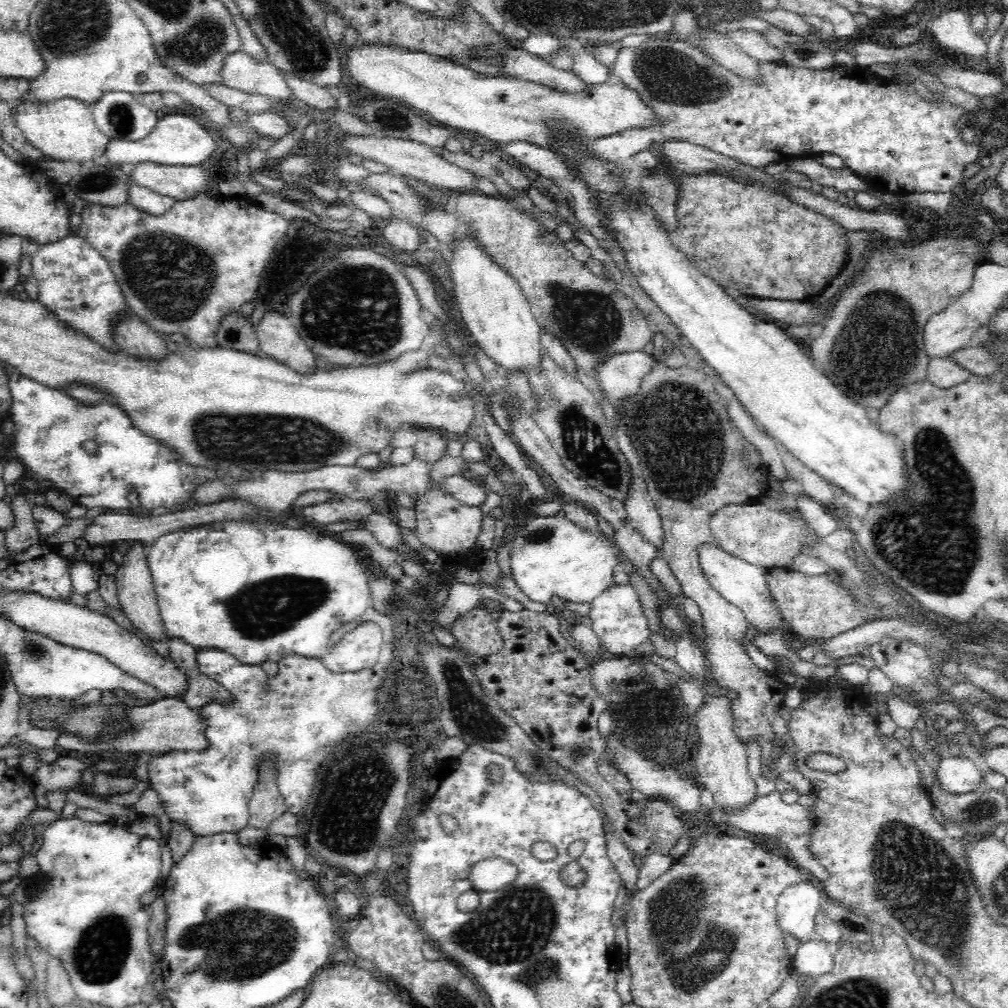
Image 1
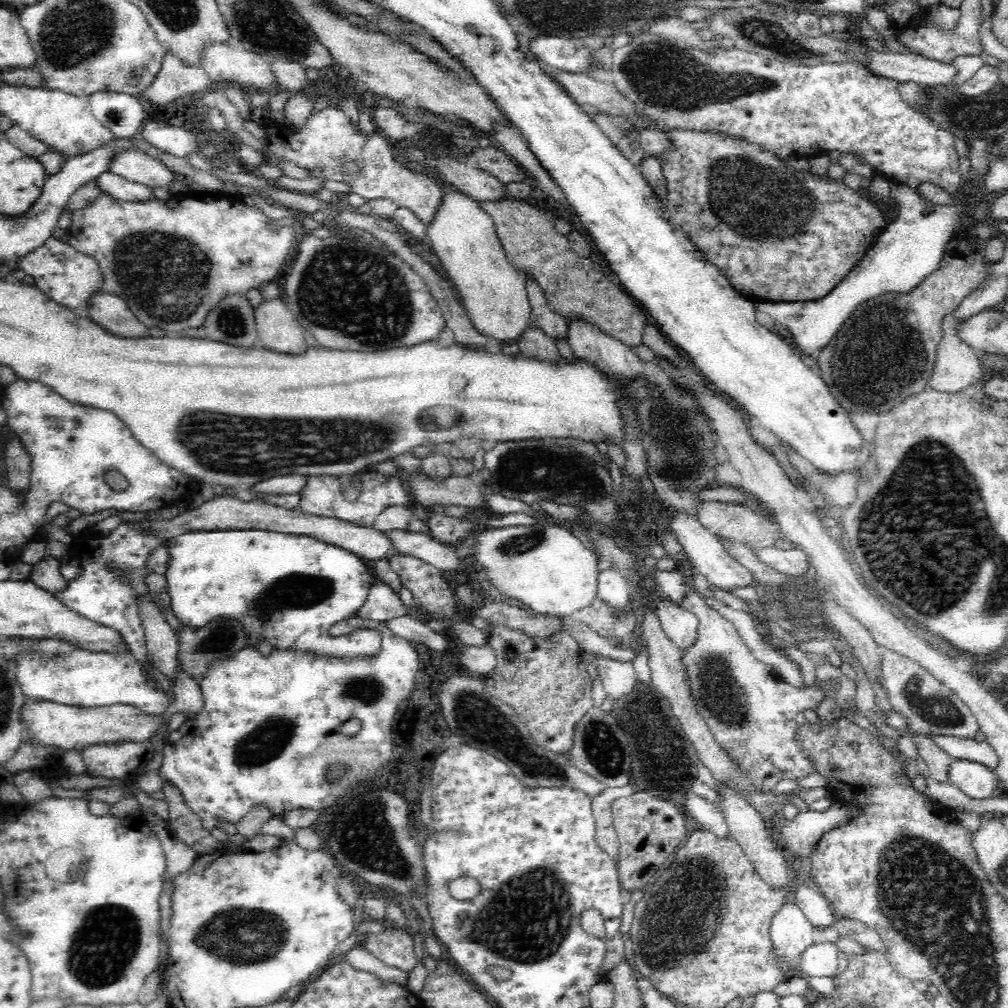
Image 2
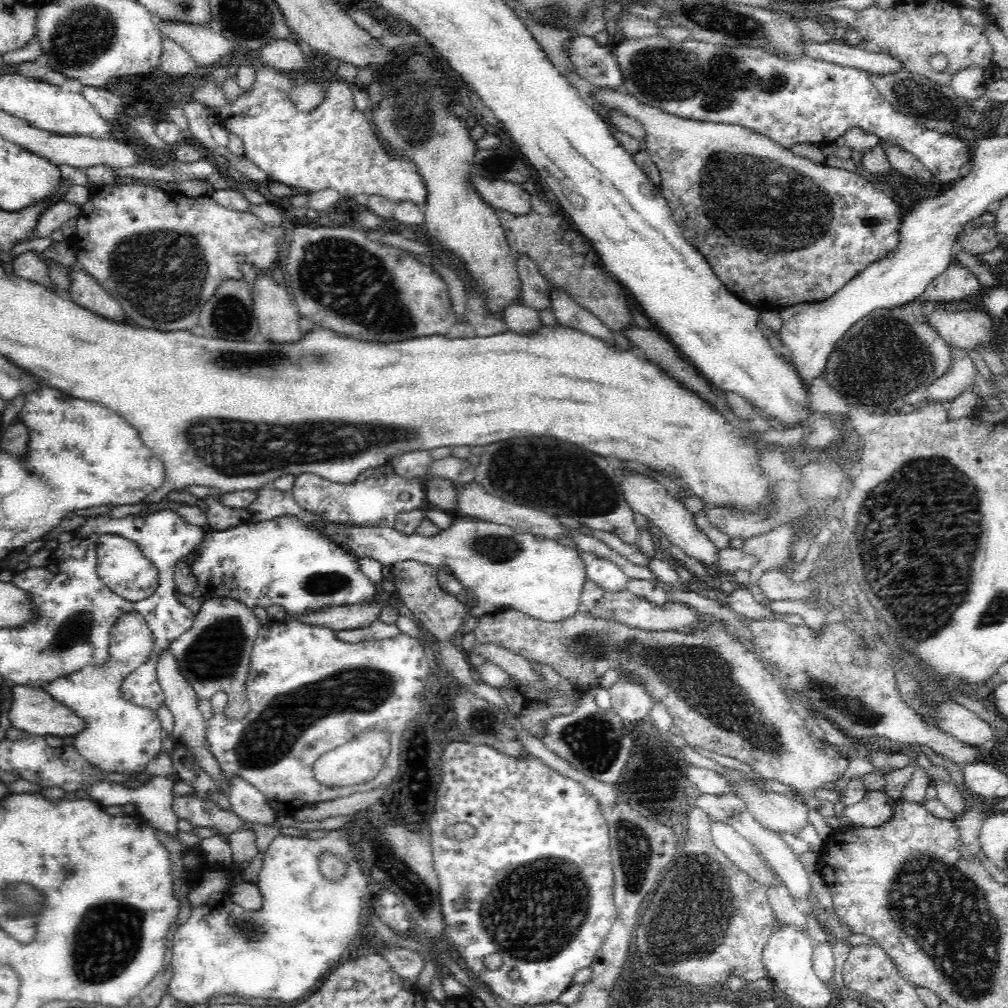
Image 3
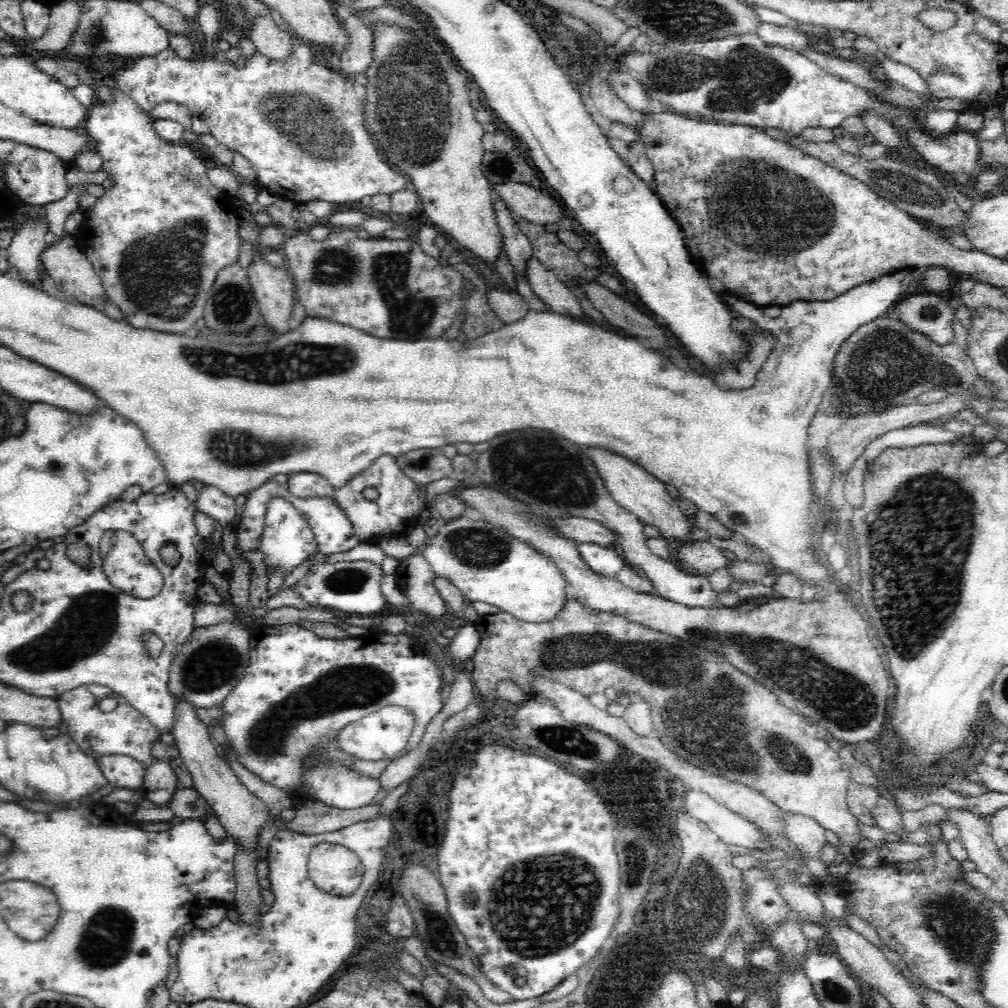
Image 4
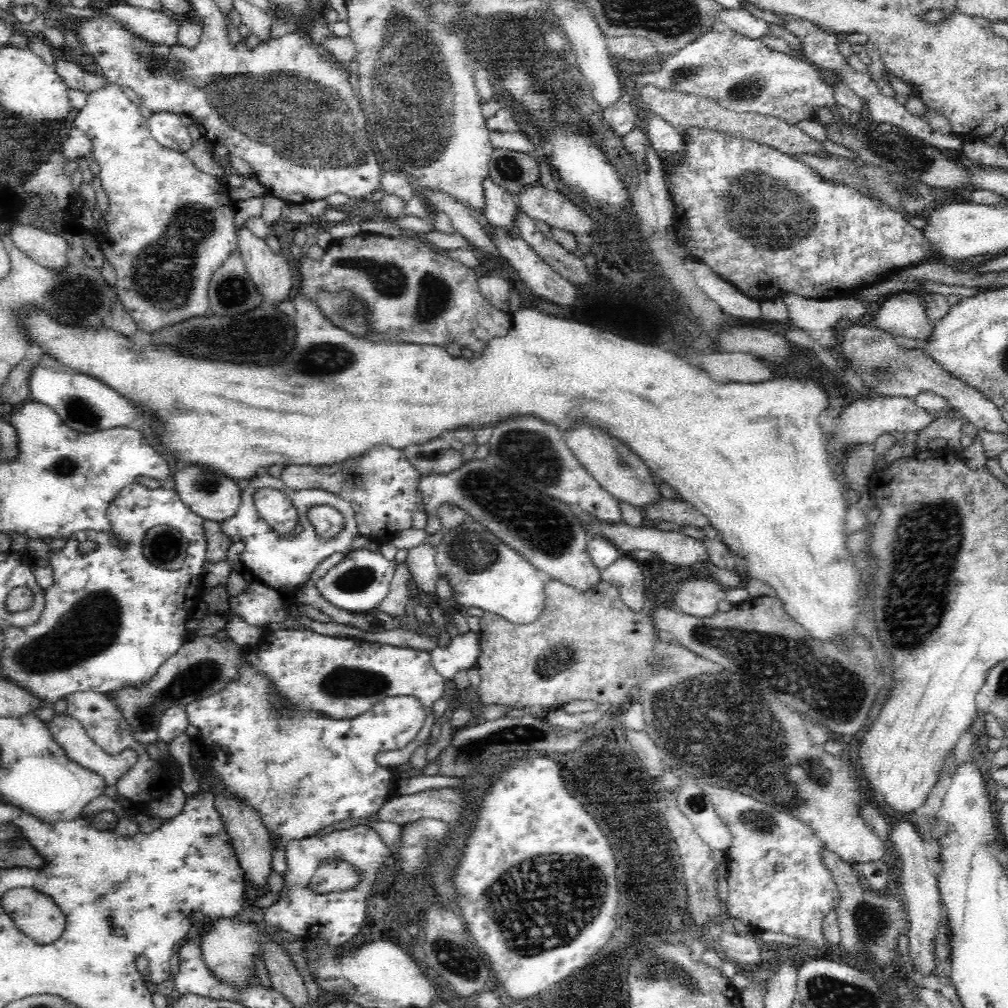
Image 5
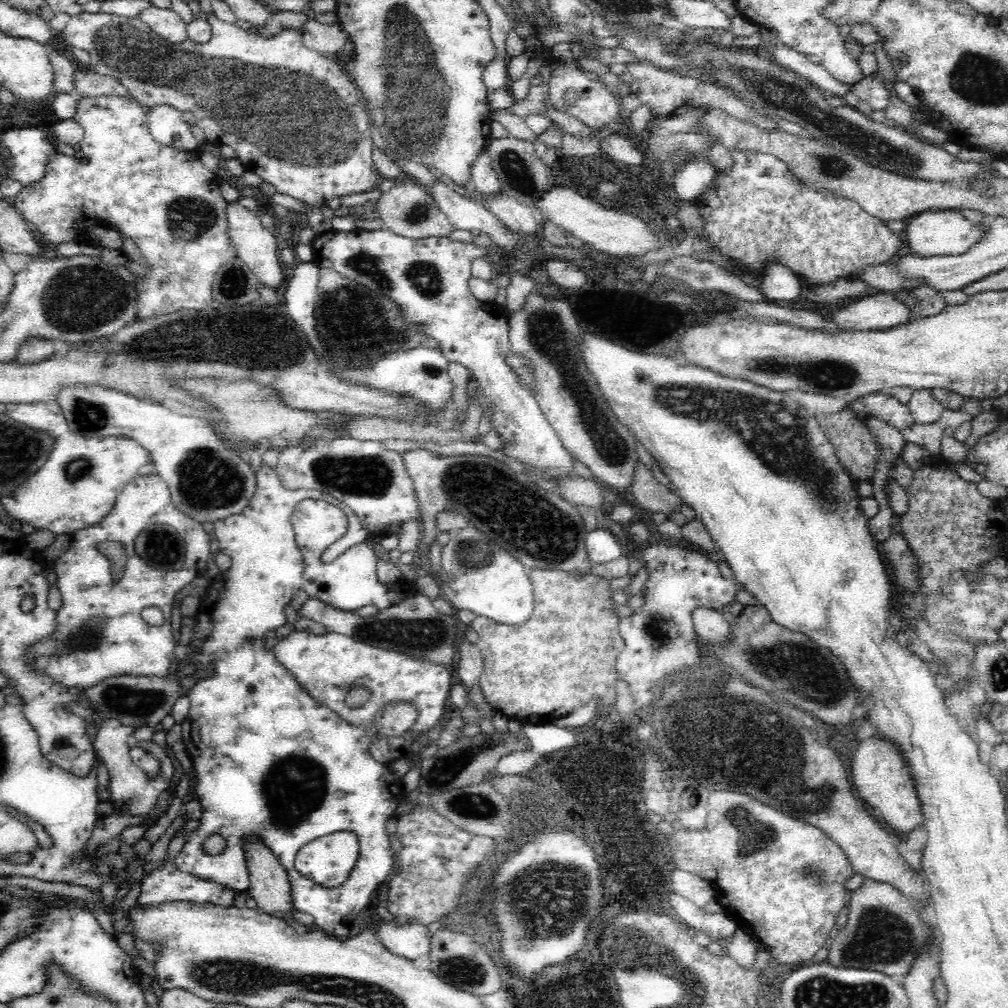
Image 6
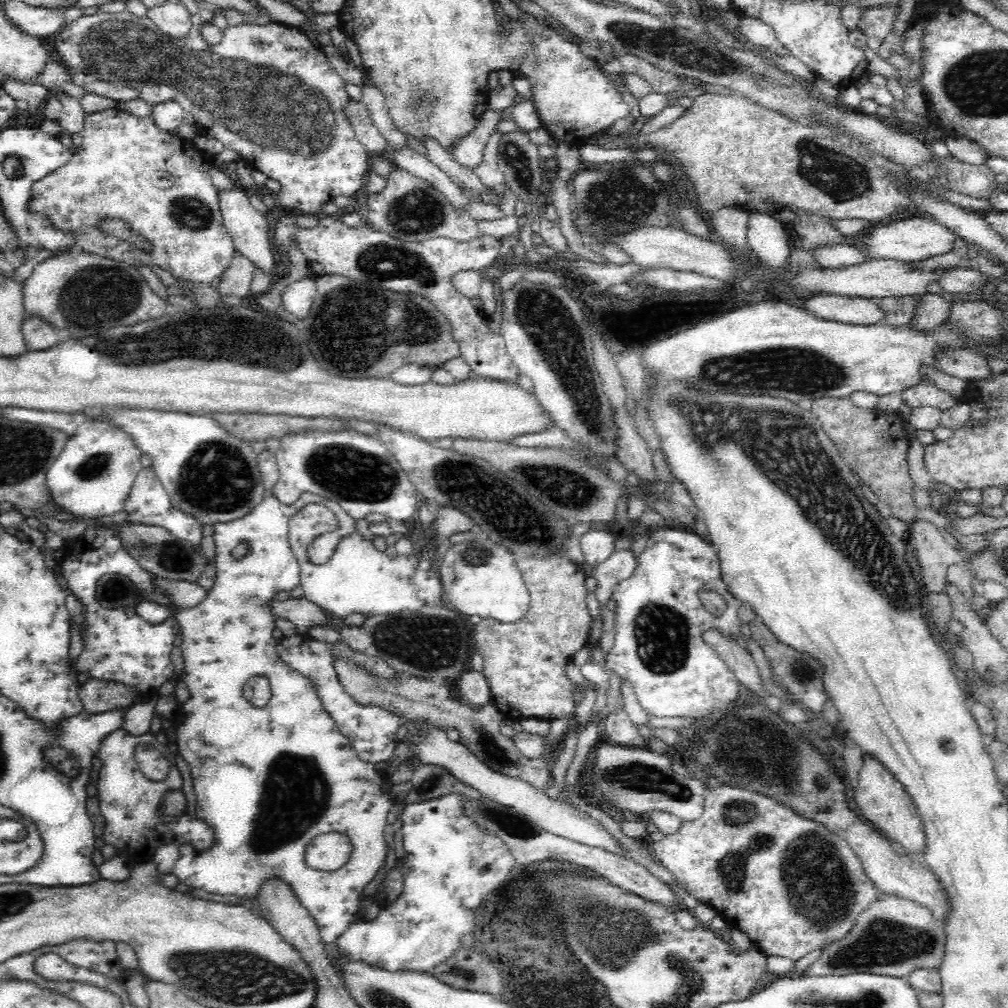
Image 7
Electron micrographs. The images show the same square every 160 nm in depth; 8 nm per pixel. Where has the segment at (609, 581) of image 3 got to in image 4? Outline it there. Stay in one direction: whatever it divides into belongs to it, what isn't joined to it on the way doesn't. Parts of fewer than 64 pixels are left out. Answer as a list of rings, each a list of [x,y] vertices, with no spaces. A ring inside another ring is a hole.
[[[584,543],[579,544],[577,549],[580,551],[579,556],[583,561],[596,573],[601,576],[614,577],[618,570],[625,566],[624,558],[616,551],[598,544]]]

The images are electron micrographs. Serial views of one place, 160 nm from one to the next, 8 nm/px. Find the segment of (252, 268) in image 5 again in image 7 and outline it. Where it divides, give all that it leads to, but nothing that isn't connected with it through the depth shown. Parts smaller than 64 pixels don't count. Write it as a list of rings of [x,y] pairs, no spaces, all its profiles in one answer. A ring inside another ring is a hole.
[[[235,183],[232,189],[217,188],[222,222],[226,232],[232,237],[235,250],[242,256],[249,258],[256,266],[256,269],[264,271],[264,273],[270,273],[270,270],[274,270],[277,257],[275,251],[271,248],[268,222],[264,215],[252,207],[245,191],[245,188],[239,183]]]

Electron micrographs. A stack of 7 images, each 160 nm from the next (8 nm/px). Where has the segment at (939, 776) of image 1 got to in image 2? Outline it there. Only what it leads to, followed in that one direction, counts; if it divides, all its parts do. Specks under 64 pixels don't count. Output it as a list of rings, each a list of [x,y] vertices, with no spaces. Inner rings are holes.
[[[951,759],[947,766],[947,780],[970,798],[984,800],[999,793],[993,771],[966,759]]]

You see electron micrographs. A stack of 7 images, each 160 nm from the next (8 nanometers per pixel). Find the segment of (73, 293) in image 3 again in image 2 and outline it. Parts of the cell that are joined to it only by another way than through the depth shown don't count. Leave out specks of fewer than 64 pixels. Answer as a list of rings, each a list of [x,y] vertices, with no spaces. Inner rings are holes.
[[[100,292],[90,300],[88,318],[116,338],[150,337],[148,327],[132,313],[129,306],[118,295]]]

